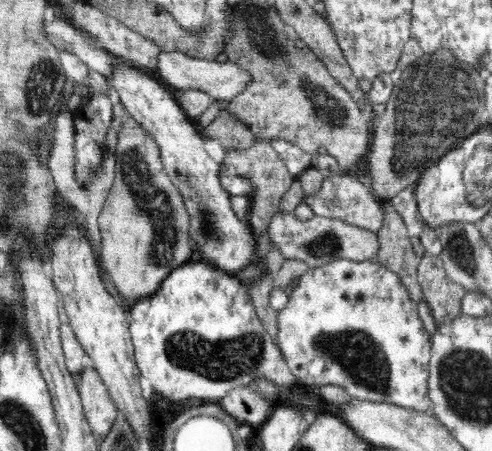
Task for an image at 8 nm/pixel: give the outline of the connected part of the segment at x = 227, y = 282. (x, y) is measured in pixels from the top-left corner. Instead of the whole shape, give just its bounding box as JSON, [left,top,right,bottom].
[129,261,299,400]

